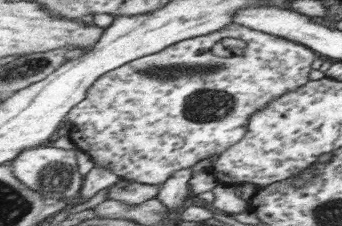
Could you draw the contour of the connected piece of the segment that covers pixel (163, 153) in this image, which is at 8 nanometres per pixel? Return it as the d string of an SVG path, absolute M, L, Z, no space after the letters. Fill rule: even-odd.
M234 22L218 32L176 43L162 52L104 74L88 91L85 100L68 115L72 125L68 138L77 149L88 154L95 165L113 170L122 179L162 184L179 170L190 168L214 154L220 158L226 150L242 142L258 110L268 108L278 98L292 90L303 89L310 82L312 64L316 60L318 53L303 43ZM224 38L246 40L246 54L232 58L216 56L212 46Z

